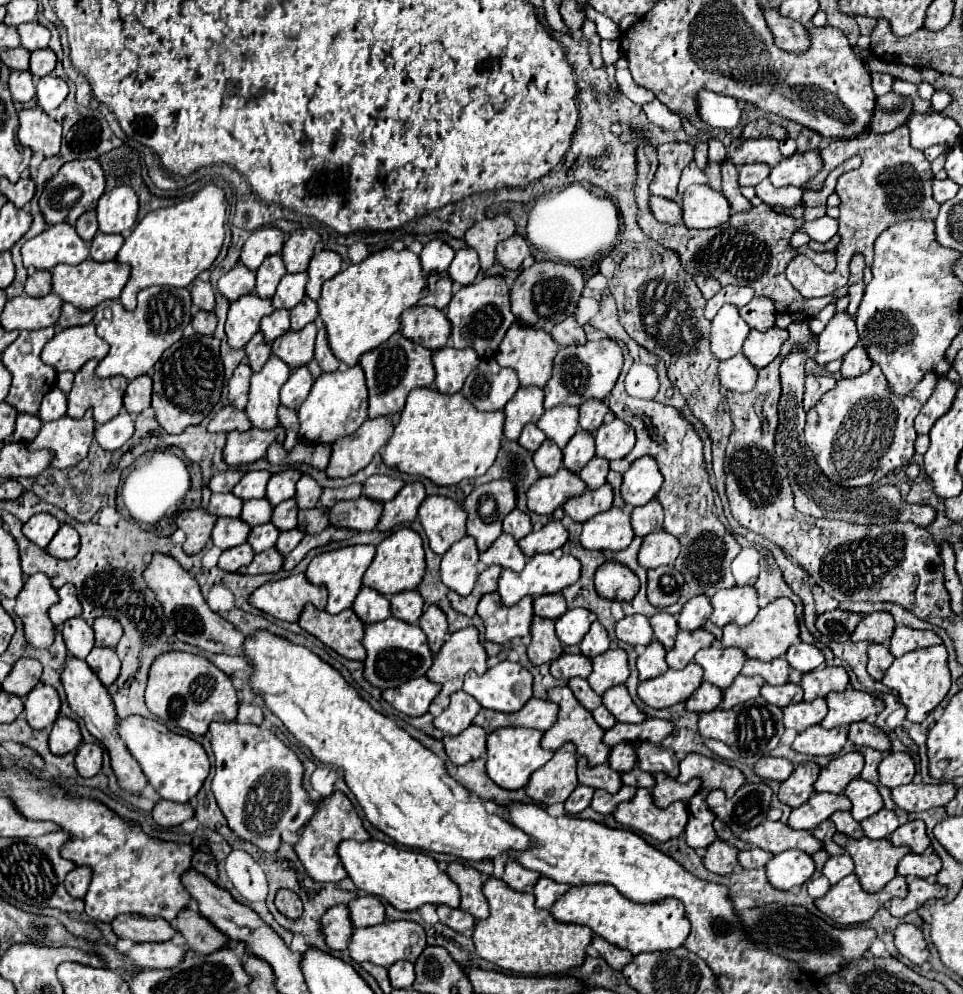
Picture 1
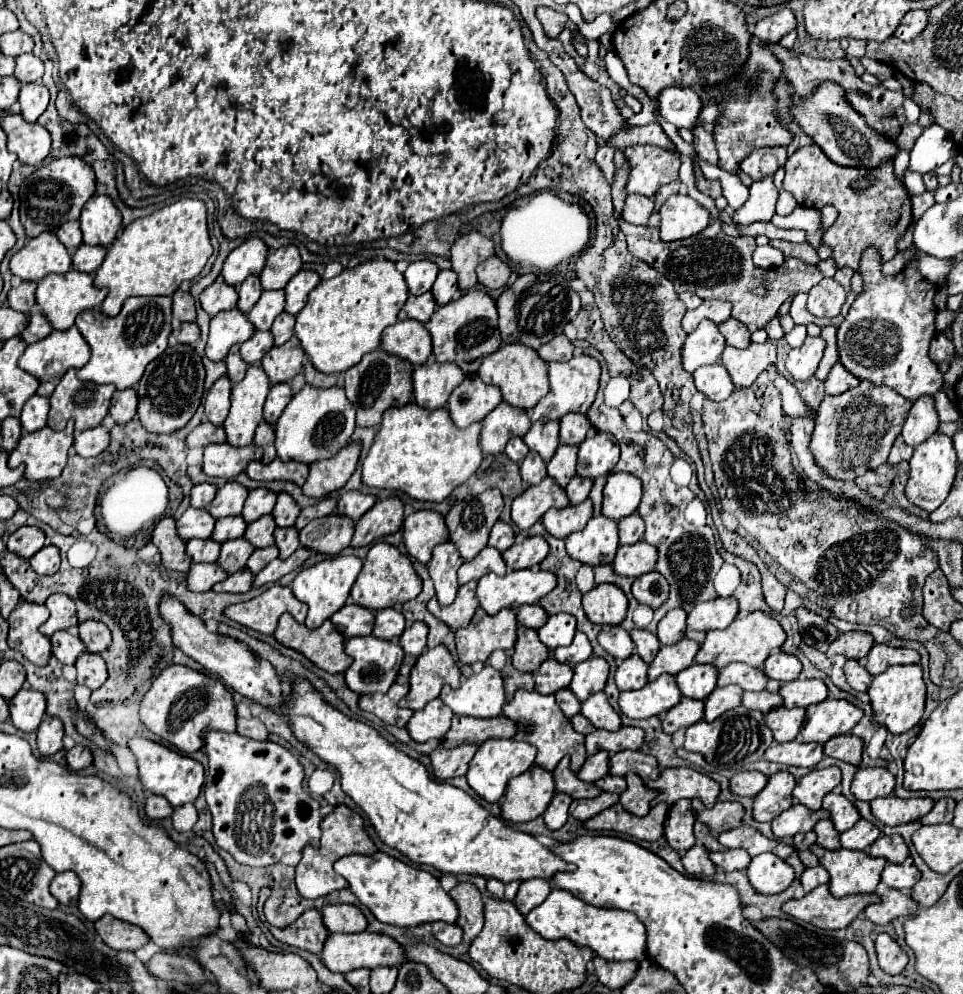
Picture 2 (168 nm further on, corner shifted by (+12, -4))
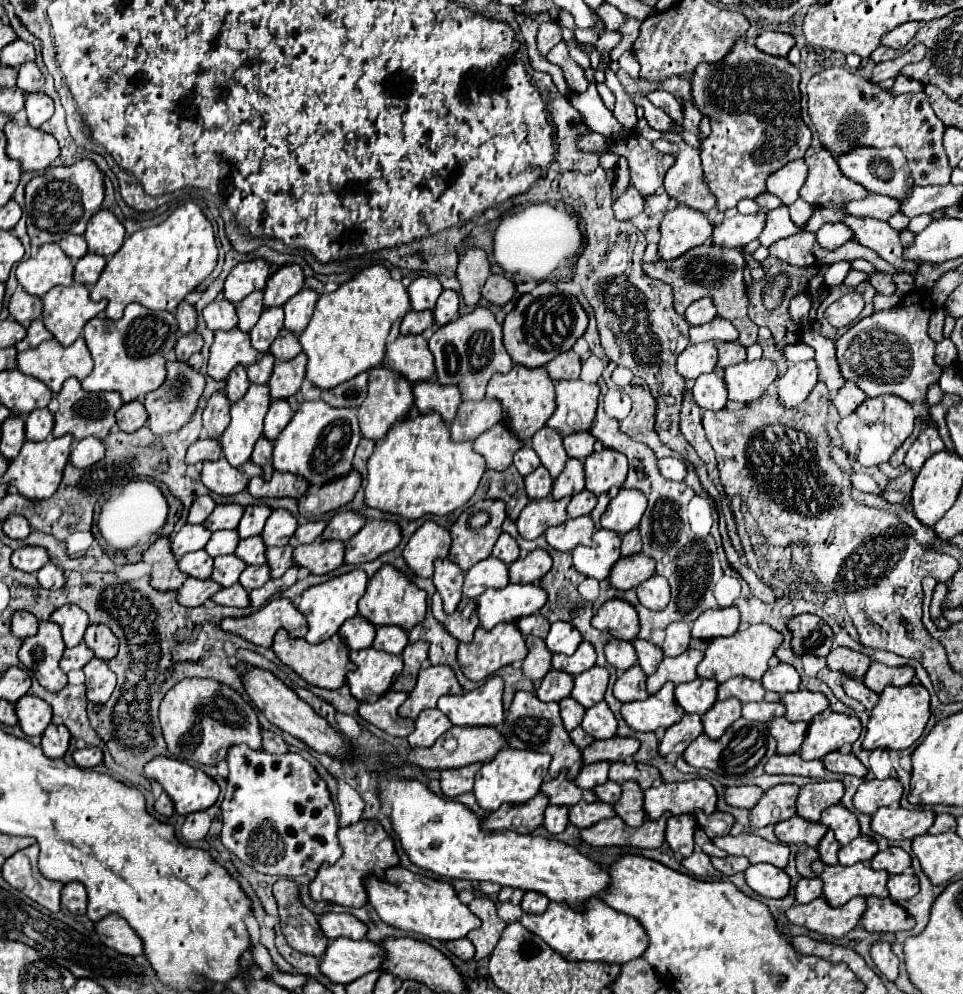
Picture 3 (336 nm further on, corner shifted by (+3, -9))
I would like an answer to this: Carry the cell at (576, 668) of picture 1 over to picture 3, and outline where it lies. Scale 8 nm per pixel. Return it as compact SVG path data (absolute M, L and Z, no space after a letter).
M551 669L541 681L537 697L541 701L561 701L561 699L569 697L571 689L573 689L573 677Z

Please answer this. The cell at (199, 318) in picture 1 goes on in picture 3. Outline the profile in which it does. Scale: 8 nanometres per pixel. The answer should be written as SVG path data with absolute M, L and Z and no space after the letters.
M189 333L189 335L181 335L175 343L175 355L179 361L187 361L193 353L201 351L203 347L203 339L199 333Z

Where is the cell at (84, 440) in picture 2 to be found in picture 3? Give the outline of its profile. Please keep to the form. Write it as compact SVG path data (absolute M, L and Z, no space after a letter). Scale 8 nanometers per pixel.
M85 437L81 439L79 443L75 443L71 447L71 455L69 455L69 463L79 467L79 469L85 469L97 461L101 461L105 455L105 447L99 439L91 439L91 437Z

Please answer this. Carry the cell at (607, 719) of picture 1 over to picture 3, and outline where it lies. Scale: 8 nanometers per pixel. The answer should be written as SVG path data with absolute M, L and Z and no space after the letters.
M575 727L569 735L571 735L571 741L573 741L579 749L585 749L589 743L593 743L593 741L595 741L595 739L593 739L591 735L587 735L581 727Z

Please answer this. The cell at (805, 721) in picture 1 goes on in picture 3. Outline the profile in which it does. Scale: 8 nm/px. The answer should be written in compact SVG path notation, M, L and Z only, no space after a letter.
M777 717L769 721L769 733L777 741L777 753L789 755L797 753L805 739L807 723L791 723L785 717Z

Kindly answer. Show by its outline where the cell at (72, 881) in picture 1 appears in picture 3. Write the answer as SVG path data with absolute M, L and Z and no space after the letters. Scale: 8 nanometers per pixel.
M77 881L67 883L61 891L61 905L67 907L73 915L85 915L85 909L87 909L85 887Z

